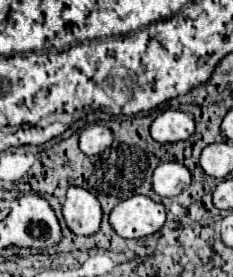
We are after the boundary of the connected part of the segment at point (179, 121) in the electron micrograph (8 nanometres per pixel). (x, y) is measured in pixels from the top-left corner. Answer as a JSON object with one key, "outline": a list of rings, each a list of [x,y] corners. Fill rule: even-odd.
{"outline":[[[168,109],[154,119],[150,133],[152,133],[154,141],[158,141],[158,143],[184,141],[194,133],[194,119],[192,119],[192,115],[188,115],[184,111]]]}

